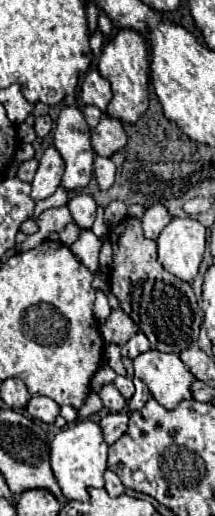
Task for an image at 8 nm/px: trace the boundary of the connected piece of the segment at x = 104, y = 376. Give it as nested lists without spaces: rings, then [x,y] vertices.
[[[101,366],[101,368],[95,372],[93,380],[91,380],[91,390],[93,390],[93,392],[99,392],[101,386],[107,384],[107,382],[113,382],[115,376],[117,376],[117,374],[115,374],[115,370],[113,370],[111,366]]]

